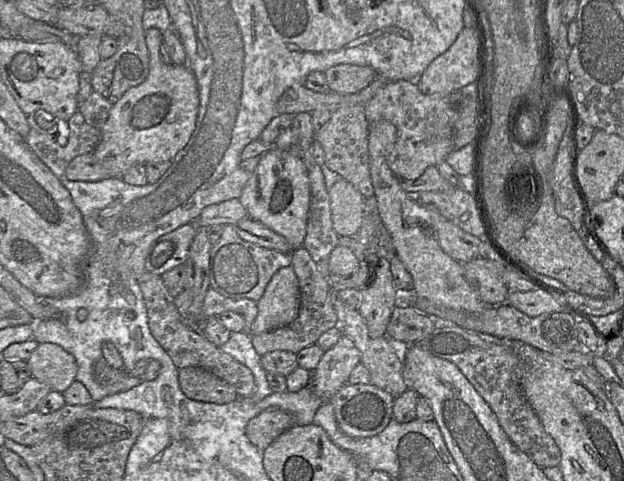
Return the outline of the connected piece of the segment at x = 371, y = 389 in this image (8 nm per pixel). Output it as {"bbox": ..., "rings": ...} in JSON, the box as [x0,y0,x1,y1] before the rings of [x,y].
{"bbox":[329,384,395,437],"rings":[[[345,384],[329,400],[332,404],[339,428],[352,437],[371,437],[377,435],[393,419],[393,402],[395,396],[389,392],[368,384]]]}

